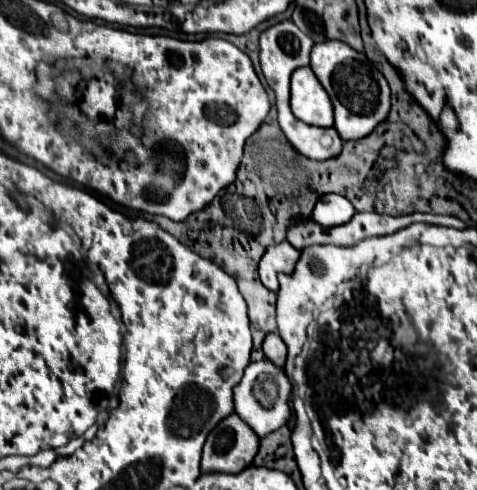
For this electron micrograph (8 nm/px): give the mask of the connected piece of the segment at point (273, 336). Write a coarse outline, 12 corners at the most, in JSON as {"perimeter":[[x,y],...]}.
{"perimeter":[[278,333],[264,337],[262,349],[270,361],[284,367],[286,343]]}

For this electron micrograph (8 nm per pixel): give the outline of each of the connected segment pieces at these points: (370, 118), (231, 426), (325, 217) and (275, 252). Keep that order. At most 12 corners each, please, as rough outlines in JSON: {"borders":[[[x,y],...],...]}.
{"borders":[[[342,41],[312,47],[310,67],[344,141],[390,111],[390,89]],[[236,413],[208,435],[202,471],[240,473],[258,435]],[[322,195],[312,211],[320,225],[350,221],[352,203],[342,195]],[[270,245],[258,263],[262,285],[276,293],[278,273],[290,275],[300,251]]]}

